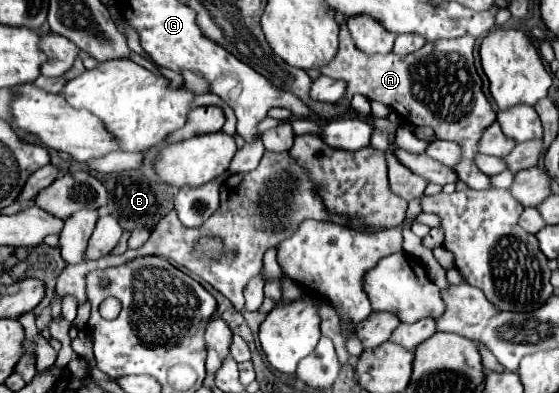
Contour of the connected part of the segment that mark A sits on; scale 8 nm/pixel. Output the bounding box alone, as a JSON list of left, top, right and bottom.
[319,18,497,190]

